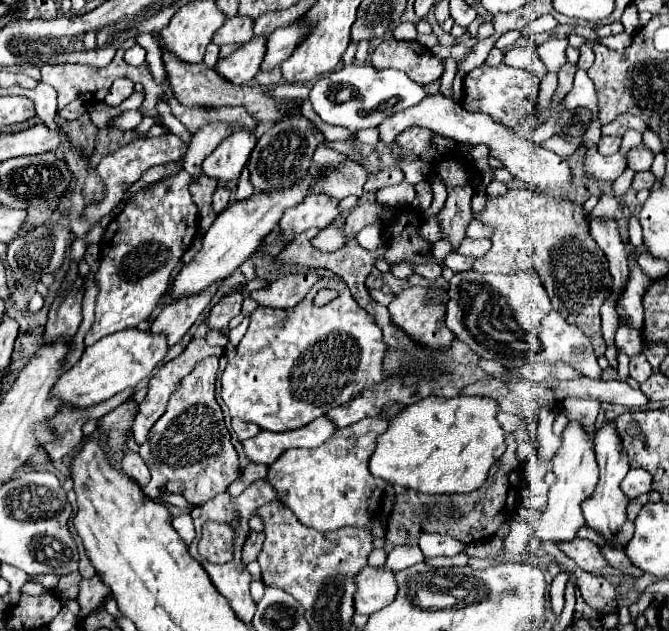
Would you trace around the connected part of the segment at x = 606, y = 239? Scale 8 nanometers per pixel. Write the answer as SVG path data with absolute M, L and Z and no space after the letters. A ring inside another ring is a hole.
M593 219L591 221L591 235L597 245L605 251L609 261L609 271L613 275L613 295L621 295L629 267L627 267L627 251L619 235L619 225L615 219Z

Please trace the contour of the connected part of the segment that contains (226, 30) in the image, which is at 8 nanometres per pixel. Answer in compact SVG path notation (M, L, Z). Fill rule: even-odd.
M231 17L223 23L223 27L215 33L213 43L215 45L225 45L225 43L247 43L253 39L253 21L245 17Z

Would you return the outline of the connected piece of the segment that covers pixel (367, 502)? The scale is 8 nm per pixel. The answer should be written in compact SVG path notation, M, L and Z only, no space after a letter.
M377 415L337 429L317 449L287 449L269 465L265 479L273 485L277 499L307 527L321 533L341 527L371 527L373 515L381 509L387 483L369 473L369 457L375 451L377 437L387 427L389 417Z

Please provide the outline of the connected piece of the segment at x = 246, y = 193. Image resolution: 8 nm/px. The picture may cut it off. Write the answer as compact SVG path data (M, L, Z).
M246 166L241 172L241 177L237 180L235 199L237 199L237 201L245 201L245 199L249 199L253 193L255 193L255 189L253 189L253 185L249 183L249 171L247 171Z

